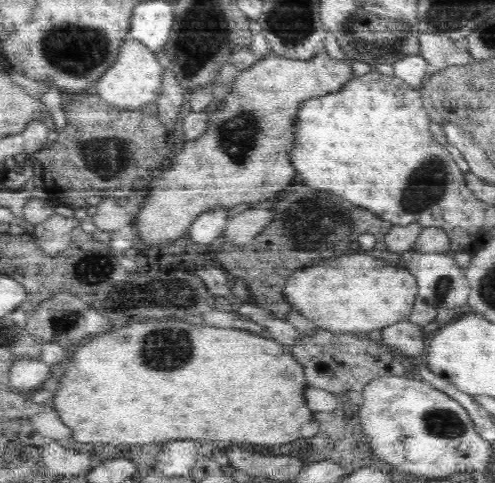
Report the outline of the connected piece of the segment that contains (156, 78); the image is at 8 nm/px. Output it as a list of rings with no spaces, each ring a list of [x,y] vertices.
[[[133,39],[125,41],[120,46],[118,60],[113,62],[112,68],[109,68],[100,79],[90,86],[92,94],[100,96],[102,100],[112,106],[118,106],[118,109],[134,110],[151,103],[160,95],[164,70],[156,56],[157,52],[150,52],[139,41]]]

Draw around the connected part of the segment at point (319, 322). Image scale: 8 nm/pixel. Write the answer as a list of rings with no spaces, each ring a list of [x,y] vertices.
[[[338,256],[312,268],[294,272],[284,286],[285,300],[318,329],[333,333],[368,333],[408,320],[418,298],[415,276],[401,265],[370,256]]]

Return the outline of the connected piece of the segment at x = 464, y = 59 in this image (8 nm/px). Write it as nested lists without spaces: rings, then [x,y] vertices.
[[[429,32],[423,33],[419,38],[418,50],[430,64],[434,71],[444,70],[450,66],[462,66],[478,62],[468,54],[468,50],[456,48],[452,40],[432,35]]]

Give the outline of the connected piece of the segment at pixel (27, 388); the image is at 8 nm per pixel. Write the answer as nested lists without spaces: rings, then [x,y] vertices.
[[[22,357],[13,360],[6,388],[31,395],[42,387],[43,382],[51,376],[53,370],[54,368],[42,362],[41,358]]]

